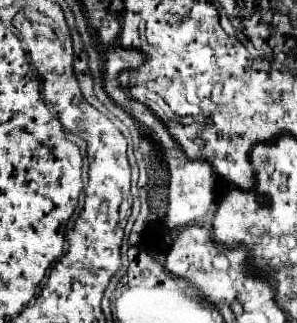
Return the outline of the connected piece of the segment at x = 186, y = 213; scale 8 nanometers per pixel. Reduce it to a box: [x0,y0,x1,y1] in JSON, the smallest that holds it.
[167,150,215,226]

